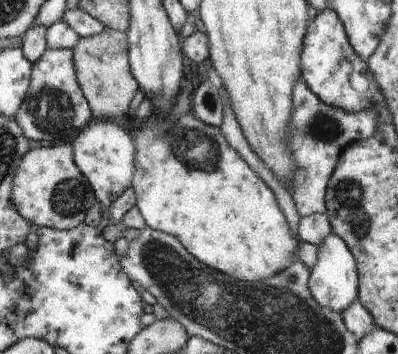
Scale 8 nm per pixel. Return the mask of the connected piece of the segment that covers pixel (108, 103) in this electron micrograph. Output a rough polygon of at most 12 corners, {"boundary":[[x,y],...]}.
{"boundary":[[127,32],[80,37],[75,72],[94,120],[129,115],[140,90]]}

